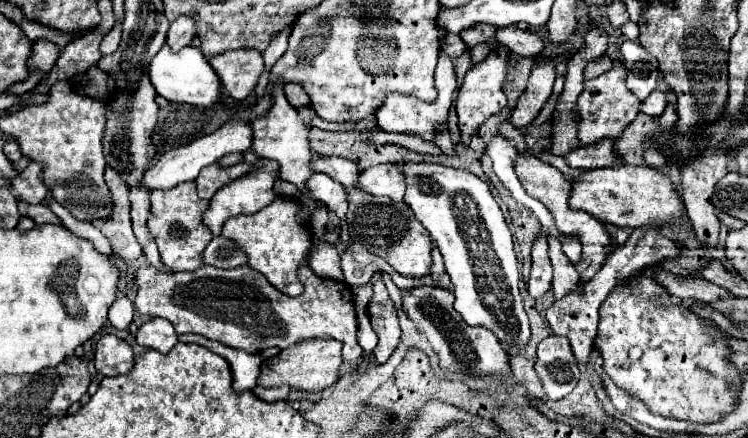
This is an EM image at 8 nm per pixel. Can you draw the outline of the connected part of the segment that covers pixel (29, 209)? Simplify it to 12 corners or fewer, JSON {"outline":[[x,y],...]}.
{"outline":[[19,202],[21,216],[35,224],[59,224],[61,220],[47,204]]}

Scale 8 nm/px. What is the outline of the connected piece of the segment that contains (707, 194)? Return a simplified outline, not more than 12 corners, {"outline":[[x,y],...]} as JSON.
{"outline":[[721,148],[681,168],[681,198],[695,234],[717,246],[719,218],[709,202],[727,174]]}

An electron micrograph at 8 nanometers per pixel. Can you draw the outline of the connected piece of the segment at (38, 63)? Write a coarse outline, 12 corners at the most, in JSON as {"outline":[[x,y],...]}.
{"outline":[[37,40],[29,56],[29,72],[43,76],[53,68],[59,46]]}

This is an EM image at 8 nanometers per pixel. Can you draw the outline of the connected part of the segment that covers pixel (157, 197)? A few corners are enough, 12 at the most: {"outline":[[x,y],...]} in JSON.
{"outline":[[195,182],[151,192],[149,230],[171,272],[203,266],[209,202]]}

